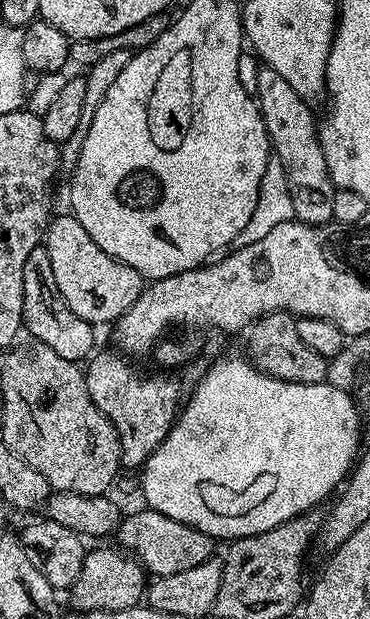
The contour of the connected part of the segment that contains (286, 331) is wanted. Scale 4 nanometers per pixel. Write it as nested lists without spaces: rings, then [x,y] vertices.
[[[276,310],[257,319],[248,327],[249,351],[247,357],[256,370],[262,374],[278,378],[284,382],[298,382],[299,384],[319,384],[326,381],[329,362],[315,348],[307,348],[303,344],[303,336],[299,336],[297,318],[286,310]]]

